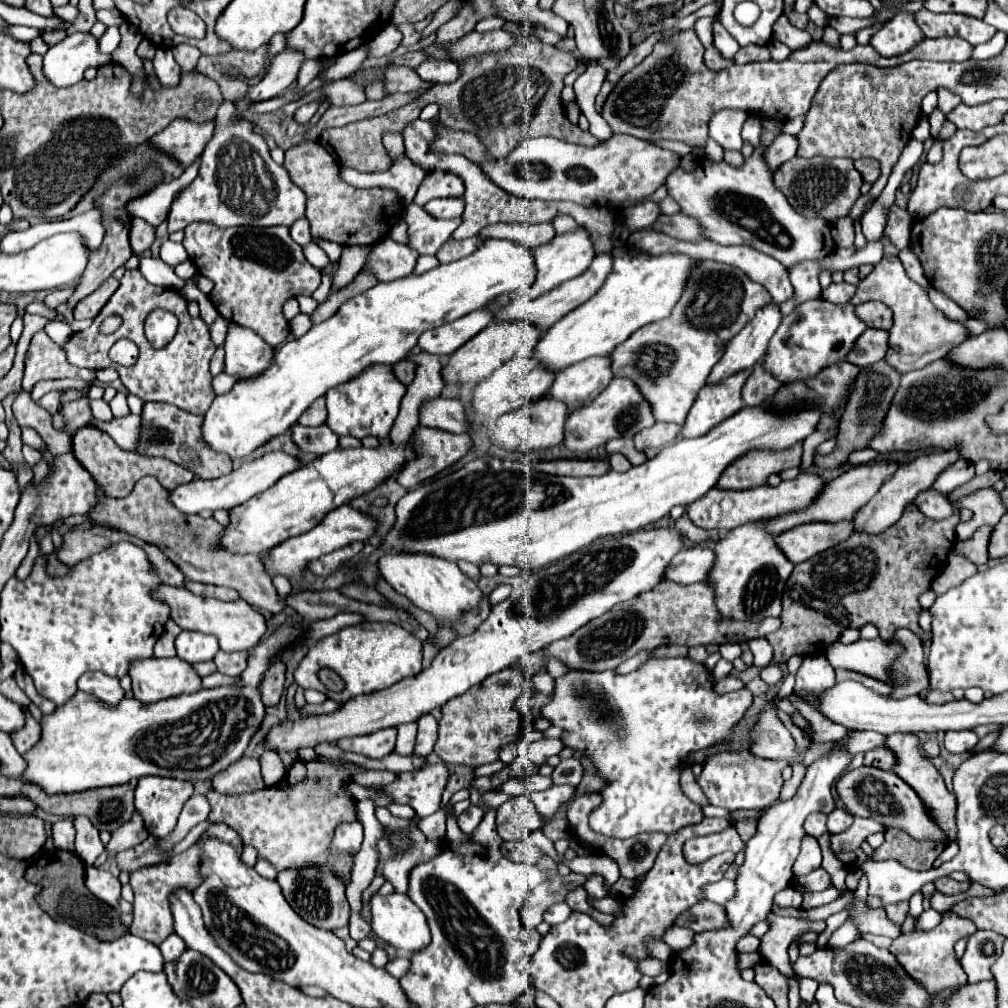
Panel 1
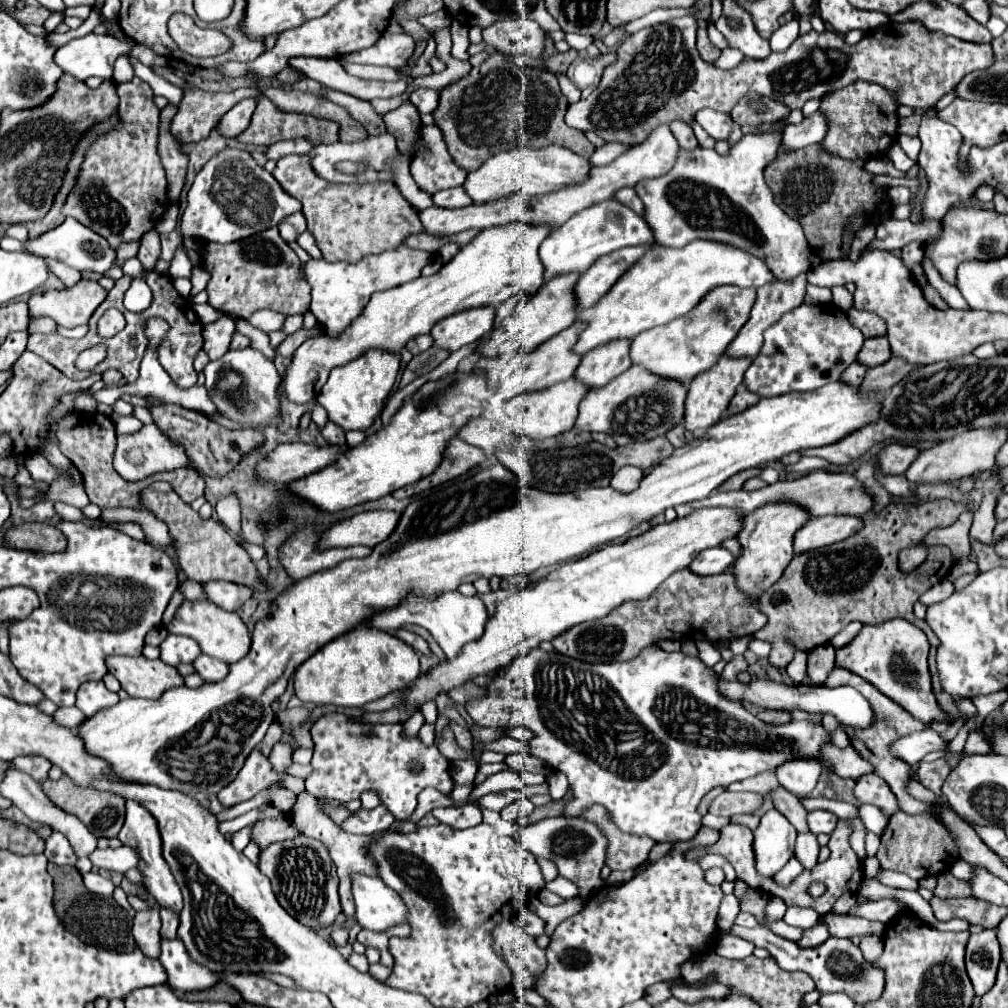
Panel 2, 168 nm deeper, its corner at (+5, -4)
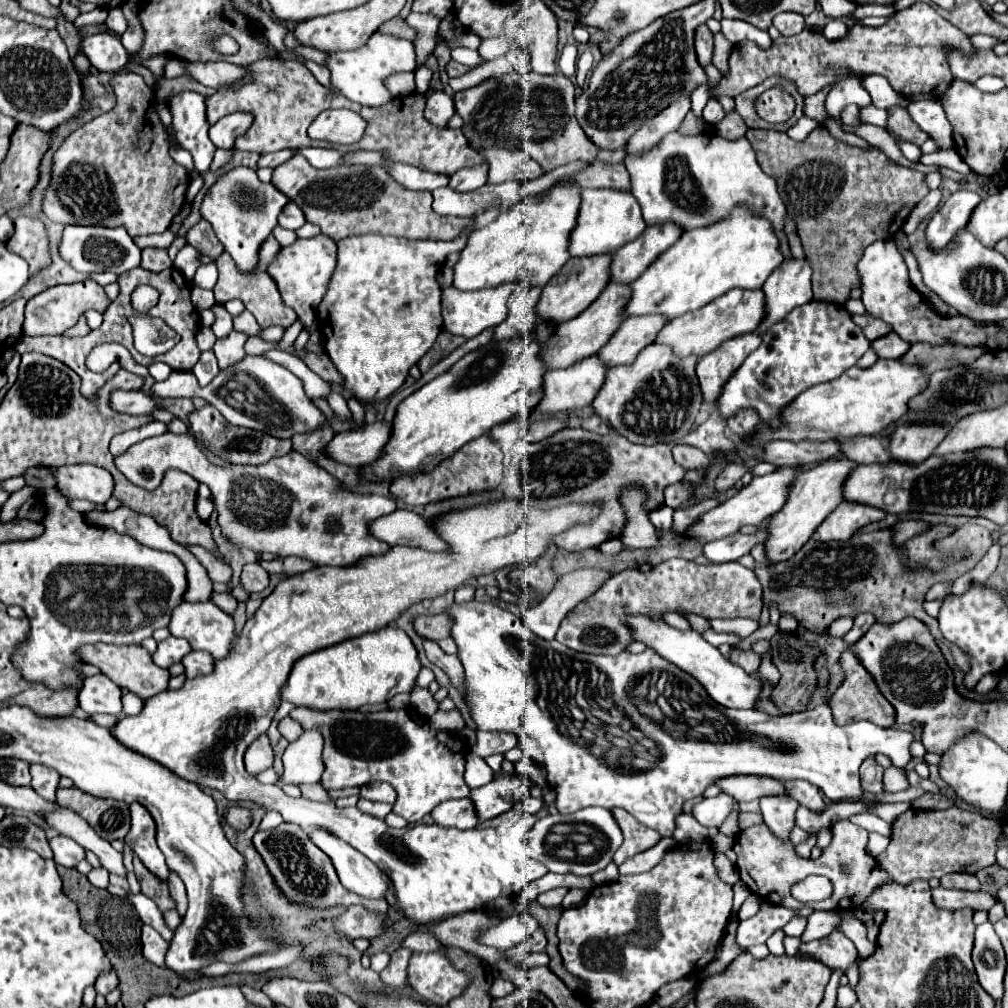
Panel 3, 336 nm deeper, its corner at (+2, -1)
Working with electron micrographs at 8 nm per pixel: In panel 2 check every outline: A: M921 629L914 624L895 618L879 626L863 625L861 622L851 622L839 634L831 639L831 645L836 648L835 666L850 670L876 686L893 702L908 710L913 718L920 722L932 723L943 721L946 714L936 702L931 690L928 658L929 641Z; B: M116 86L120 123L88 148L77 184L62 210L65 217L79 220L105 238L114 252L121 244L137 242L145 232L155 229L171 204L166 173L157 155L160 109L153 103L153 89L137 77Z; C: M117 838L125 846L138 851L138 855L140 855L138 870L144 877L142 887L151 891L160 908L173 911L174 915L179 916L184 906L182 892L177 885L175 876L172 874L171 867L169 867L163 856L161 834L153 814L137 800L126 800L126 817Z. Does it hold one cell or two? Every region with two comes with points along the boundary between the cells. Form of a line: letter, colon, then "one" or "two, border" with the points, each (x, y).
A: two, border (864, 625), (852, 640), (836, 649)
B: one
C: one

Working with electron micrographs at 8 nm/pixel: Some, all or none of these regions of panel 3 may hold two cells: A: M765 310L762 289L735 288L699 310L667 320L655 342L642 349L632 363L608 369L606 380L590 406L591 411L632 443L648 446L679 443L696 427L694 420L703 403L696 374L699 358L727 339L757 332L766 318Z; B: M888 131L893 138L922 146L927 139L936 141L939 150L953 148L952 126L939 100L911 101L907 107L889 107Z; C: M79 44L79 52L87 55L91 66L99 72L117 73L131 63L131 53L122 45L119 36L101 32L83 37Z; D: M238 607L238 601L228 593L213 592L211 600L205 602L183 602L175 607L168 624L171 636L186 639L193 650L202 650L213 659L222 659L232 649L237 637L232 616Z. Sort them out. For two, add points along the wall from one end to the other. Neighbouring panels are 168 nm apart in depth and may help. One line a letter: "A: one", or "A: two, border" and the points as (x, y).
A: two, border (655, 342), (669, 344), (677, 354), (694, 354), (698, 358)
B: two, border (905, 107), (911, 119), (929, 137)
C: one
D: two, border (211, 599), (221, 608), (231, 616)

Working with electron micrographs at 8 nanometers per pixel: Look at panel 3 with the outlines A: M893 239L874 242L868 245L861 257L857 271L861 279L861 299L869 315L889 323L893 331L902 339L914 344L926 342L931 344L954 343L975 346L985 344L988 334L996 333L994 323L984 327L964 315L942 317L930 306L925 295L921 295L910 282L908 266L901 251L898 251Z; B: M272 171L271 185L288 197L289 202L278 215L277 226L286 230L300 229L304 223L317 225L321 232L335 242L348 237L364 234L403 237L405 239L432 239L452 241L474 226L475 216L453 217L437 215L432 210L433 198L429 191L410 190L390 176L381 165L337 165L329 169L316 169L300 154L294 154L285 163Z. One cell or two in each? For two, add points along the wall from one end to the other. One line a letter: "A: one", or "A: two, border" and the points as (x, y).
A: one
B: two, border (289, 201), (291, 200), (300, 209), (307, 221)

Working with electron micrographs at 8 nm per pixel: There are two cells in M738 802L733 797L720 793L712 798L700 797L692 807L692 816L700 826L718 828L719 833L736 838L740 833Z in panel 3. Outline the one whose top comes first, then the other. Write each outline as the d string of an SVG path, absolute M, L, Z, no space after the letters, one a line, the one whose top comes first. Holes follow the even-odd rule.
M724 793L712 798L700 797L696 805L692 807L692 816L700 826L706 828L718 828L735 806L735 799Z
M735 802L735 806L728 814L728 818L718 827L719 833L728 835L728 837L736 838L736 835L740 833L740 827L738 824L738 814L740 813L740 807L738 807L738 802Z

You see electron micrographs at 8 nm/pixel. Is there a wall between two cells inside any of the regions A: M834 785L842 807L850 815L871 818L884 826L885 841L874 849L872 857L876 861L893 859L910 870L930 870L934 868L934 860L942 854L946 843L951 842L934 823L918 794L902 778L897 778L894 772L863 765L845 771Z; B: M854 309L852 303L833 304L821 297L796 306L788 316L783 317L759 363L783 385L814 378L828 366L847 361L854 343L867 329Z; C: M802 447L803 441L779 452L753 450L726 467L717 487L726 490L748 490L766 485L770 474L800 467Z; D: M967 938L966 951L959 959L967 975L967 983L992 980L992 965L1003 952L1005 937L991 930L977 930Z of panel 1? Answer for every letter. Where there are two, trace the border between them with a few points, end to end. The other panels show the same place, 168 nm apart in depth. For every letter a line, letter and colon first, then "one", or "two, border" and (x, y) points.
A: two, border (885, 829), (888, 827), (898, 827), (904, 829), (912, 837), (929, 838), (945, 843)
B: one
C: one
D: one

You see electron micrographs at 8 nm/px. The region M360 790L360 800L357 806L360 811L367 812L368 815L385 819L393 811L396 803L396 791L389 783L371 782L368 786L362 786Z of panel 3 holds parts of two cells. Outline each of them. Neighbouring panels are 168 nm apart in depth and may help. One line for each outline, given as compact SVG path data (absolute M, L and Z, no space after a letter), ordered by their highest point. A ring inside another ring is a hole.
M371 782L368 786L359 788L360 798L369 799L371 801L381 801L394 805L396 803L396 791L389 783Z
M360 798L360 800L358 800L357 806L360 811L367 812L368 815L378 817L379 819L385 819L390 811L393 811L393 806L389 805L389 803L371 801L364 798Z

